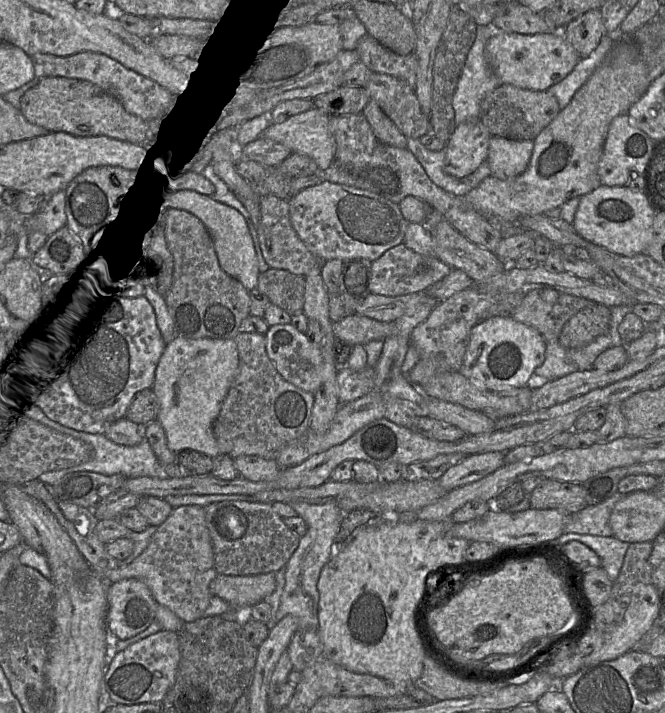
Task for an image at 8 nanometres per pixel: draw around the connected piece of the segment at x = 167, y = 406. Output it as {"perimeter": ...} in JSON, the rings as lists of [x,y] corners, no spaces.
{"perimeter":[[[176,336],[165,347],[158,362],[152,390],[159,401],[157,421],[162,425],[167,445],[174,453],[185,449],[211,458],[220,454],[213,424],[236,377],[239,355],[235,339],[188,339]]]}

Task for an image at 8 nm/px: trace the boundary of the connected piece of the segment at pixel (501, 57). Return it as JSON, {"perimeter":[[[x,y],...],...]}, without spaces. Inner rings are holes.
{"perimeter":[[[496,31],[486,43],[485,54],[492,71],[502,84],[536,91],[546,91],[563,80],[581,58],[561,31],[531,35]]]}

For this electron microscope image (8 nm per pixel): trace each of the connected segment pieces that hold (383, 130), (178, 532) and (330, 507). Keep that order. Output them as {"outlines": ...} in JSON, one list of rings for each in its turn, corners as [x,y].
{"outlines":[[[[369,99],[363,108],[362,114],[369,122],[373,133],[380,142],[397,148],[407,148],[408,138],[374,100]]],[[[186,505],[173,509],[167,519],[157,526],[146,549],[129,565],[112,568],[106,572],[108,583],[124,579],[137,579],[147,585],[155,601],[167,607],[184,622],[194,622],[204,617],[204,612],[212,597],[209,585],[218,575],[214,567],[214,552],[211,537],[206,525],[204,509],[201,506]]],[[[335,501],[318,504],[294,502],[290,506],[305,520],[308,529],[306,534],[299,539],[297,549],[286,564],[284,592],[274,622],[287,615],[293,615],[299,621],[298,629],[318,630],[319,592],[317,584],[322,568],[336,550],[336,537],[345,513],[340,510]]]]}

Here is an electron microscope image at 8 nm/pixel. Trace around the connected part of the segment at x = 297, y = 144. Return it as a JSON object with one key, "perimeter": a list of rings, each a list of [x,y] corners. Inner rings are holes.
{"perimeter":[[[313,106],[282,123],[271,123],[260,137],[281,143],[293,153],[307,155],[318,166],[318,172],[323,173],[336,153],[330,118],[331,115]]]}

